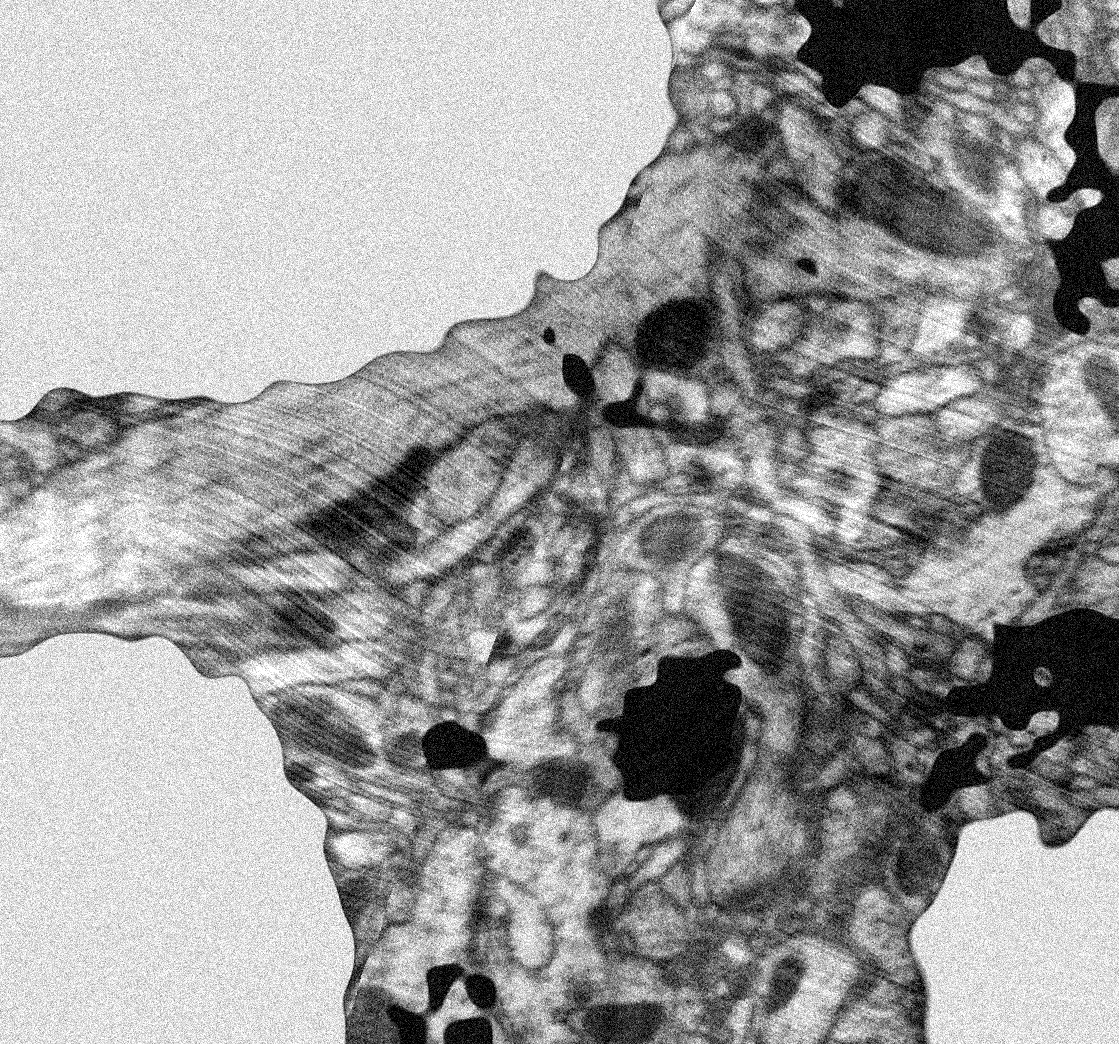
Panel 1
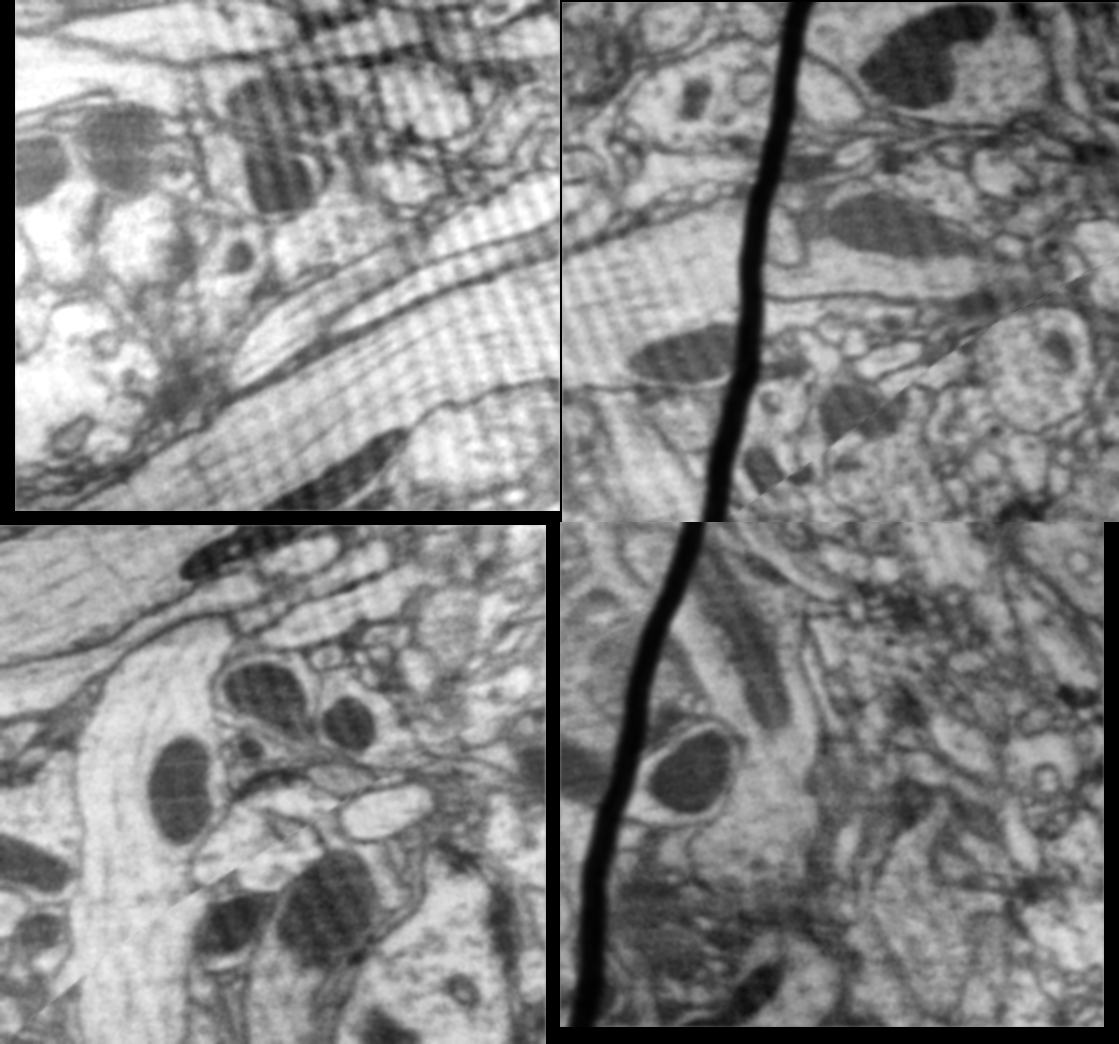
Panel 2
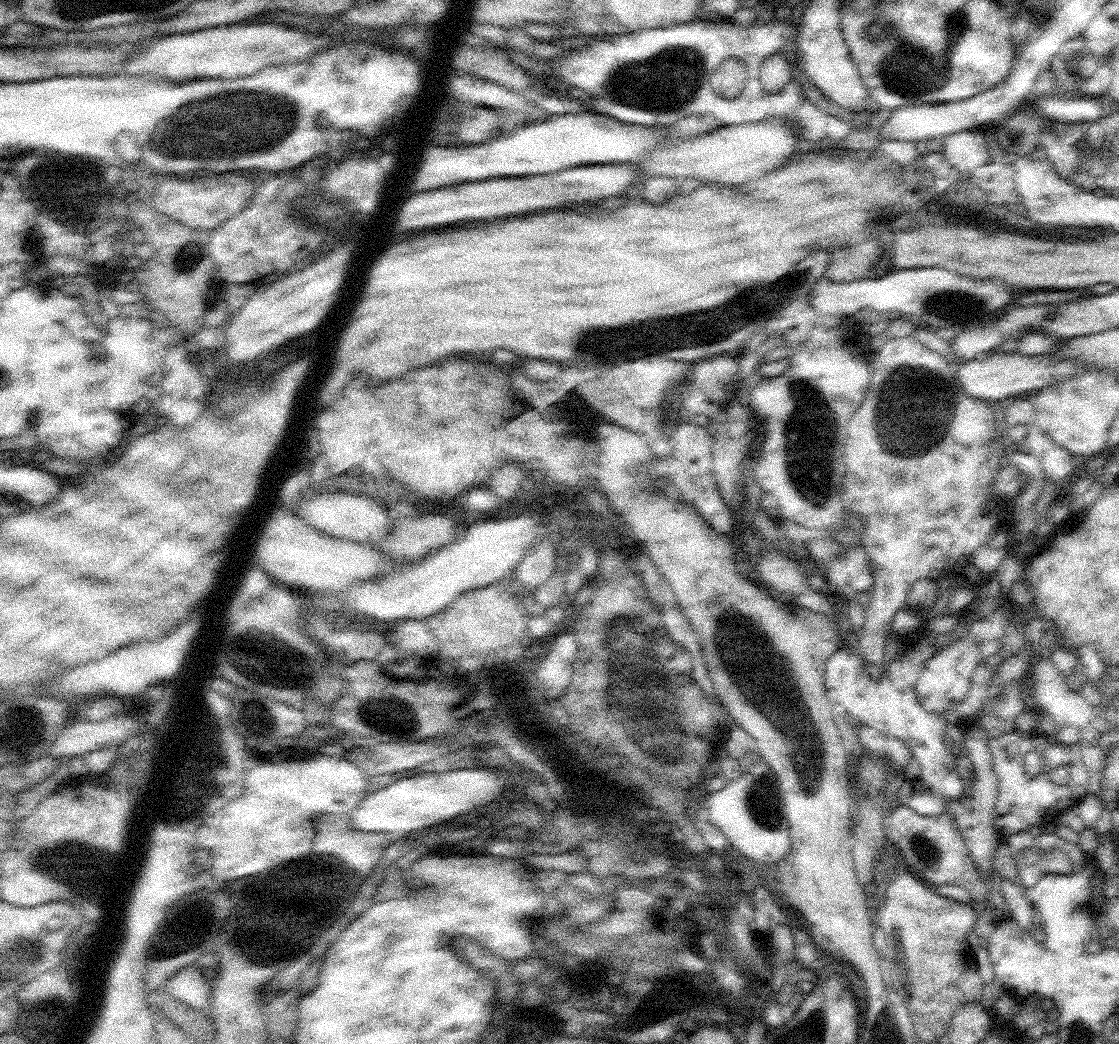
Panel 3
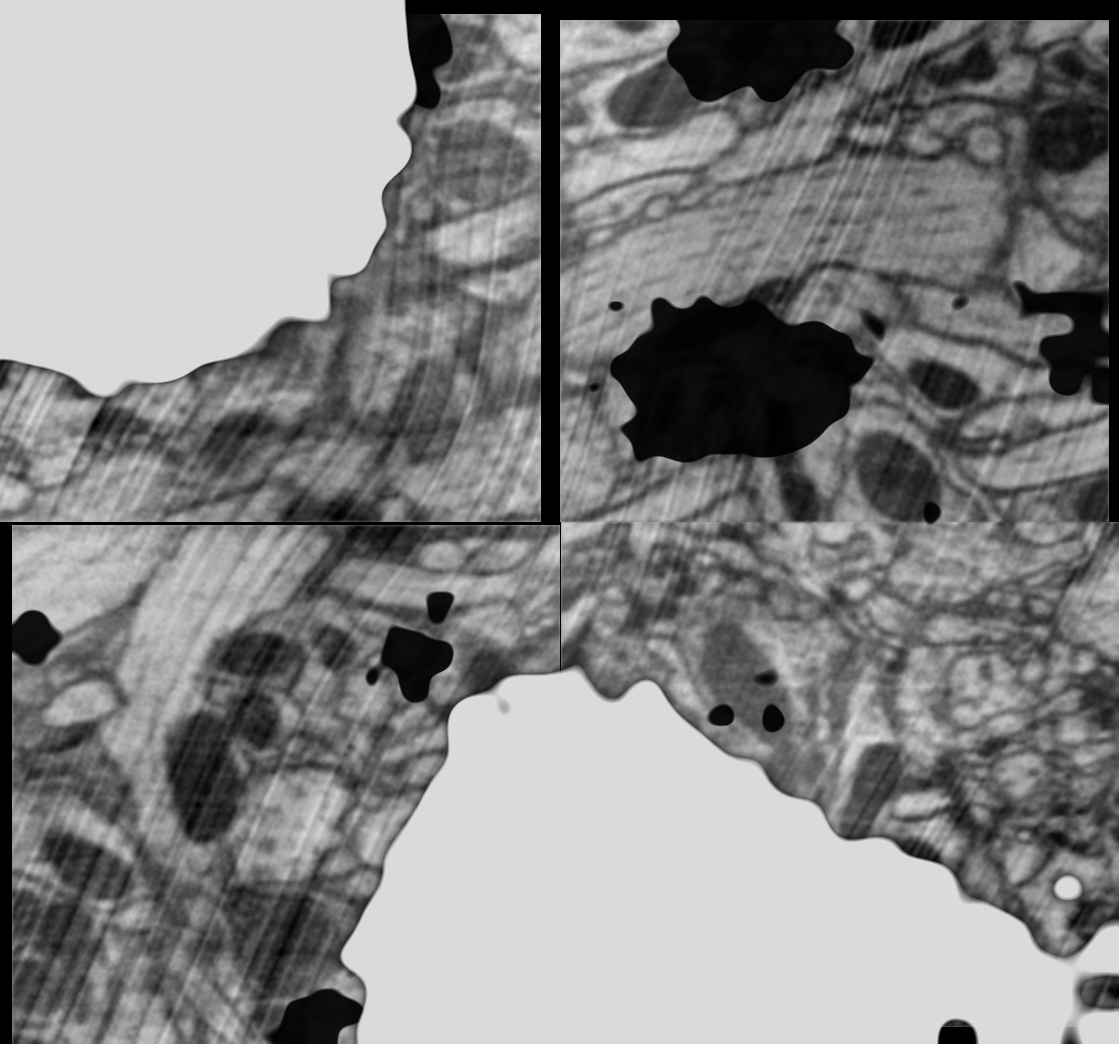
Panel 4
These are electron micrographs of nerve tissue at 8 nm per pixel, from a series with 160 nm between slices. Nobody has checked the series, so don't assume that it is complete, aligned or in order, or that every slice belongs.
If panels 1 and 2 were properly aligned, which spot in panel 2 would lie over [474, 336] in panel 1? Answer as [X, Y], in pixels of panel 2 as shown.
[473, 330]

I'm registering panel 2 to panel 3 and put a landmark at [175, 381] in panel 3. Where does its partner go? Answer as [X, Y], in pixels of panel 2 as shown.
[202, 399]

